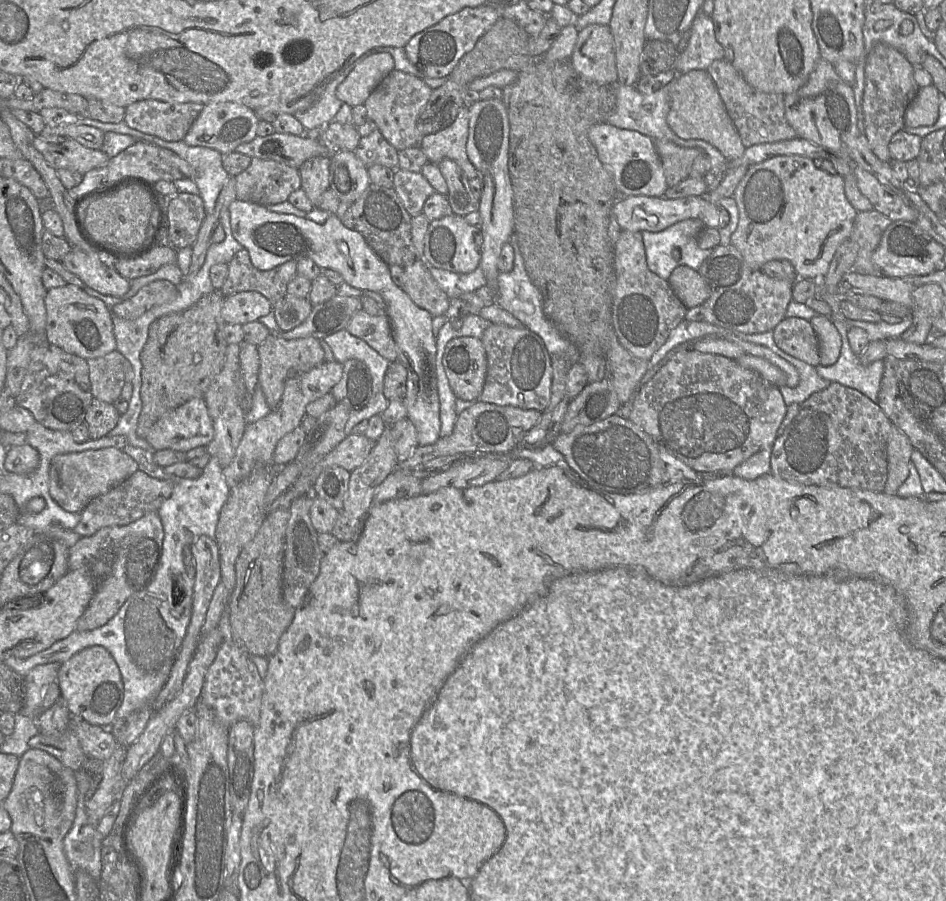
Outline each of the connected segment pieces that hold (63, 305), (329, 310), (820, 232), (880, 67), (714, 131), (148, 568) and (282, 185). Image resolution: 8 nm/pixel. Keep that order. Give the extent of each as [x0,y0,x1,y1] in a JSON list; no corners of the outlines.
[[46,284,115,360],[272,294,362,340],[731,155,857,281],[864,43,920,162],[666,70,746,161],[68,512,164,631],[235,157,299,206]]

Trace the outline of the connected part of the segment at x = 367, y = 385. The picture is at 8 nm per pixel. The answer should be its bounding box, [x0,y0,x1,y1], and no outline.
[331,359,372,410]

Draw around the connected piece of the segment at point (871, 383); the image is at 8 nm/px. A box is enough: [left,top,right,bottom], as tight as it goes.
[815,309,883,403]

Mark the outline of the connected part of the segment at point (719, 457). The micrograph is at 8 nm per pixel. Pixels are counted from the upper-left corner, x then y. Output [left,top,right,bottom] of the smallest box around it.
[628,351,788,475]

